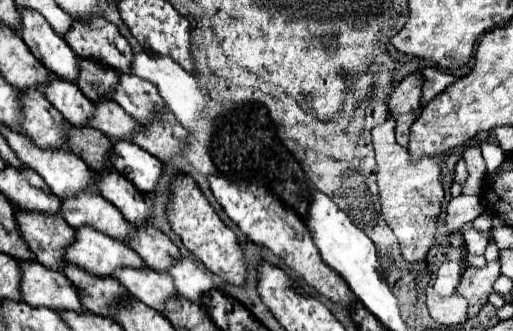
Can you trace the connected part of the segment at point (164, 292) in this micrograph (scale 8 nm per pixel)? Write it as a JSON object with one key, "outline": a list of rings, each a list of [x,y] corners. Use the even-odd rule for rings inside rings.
{"outline":[[[119,269],[115,277],[125,285],[125,289],[147,307],[153,307],[159,313],[165,313],[165,303],[169,299],[177,299],[177,289],[173,287],[173,279],[167,273],[145,269]]]}

